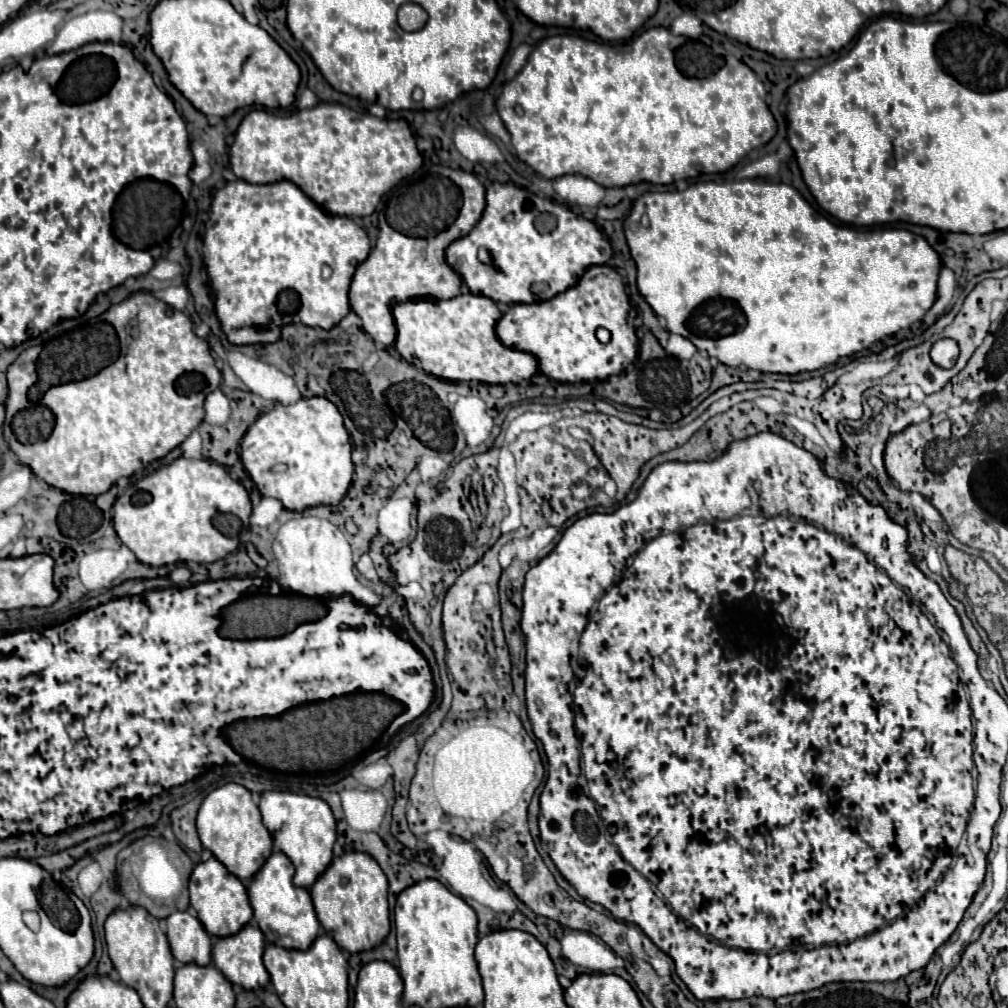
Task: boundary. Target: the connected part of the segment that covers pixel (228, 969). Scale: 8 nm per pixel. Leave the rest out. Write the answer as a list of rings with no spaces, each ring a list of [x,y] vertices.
[[[246,925],[240,933],[216,941],[212,961],[230,983],[256,991],[270,981],[270,975],[262,963],[262,953],[262,931],[256,925]]]

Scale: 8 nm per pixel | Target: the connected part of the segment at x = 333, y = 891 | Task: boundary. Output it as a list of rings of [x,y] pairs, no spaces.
[[[350,851],[334,857],[330,867],[310,887],[316,915],[338,947],[348,953],[362,953],[378,947],[390,933],[388,879],[380,865],[366,853]]]

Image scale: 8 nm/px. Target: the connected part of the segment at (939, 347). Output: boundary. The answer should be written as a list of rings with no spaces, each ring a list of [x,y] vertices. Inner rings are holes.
[[[940,339],[932,345],[932,351],[930,351],[930,359],[934,365],[942,367],[942,369],[950,369],[954,367],[956,359],[958,359],[958,343],[952,341],[952,339]]]

